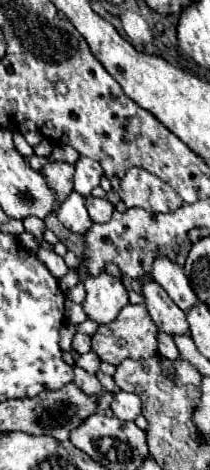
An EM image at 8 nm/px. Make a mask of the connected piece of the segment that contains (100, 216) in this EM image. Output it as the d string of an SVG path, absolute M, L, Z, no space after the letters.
M87 196L87 210L93 222L109 222L115 206L107 198L91 198Z

